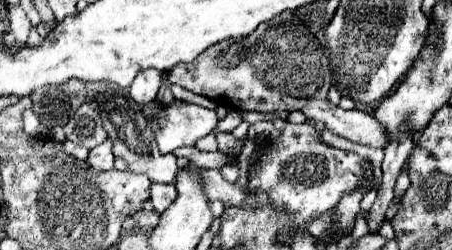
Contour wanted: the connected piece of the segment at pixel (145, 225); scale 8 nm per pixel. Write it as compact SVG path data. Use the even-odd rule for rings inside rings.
M137 211L135 215L133 215L133 219L135 219L135 227L137 229L141 229L141 231L151 231L151 229L155 229L157 225L159 225L159 219L161 219L161 213L157 213L157 211Z

